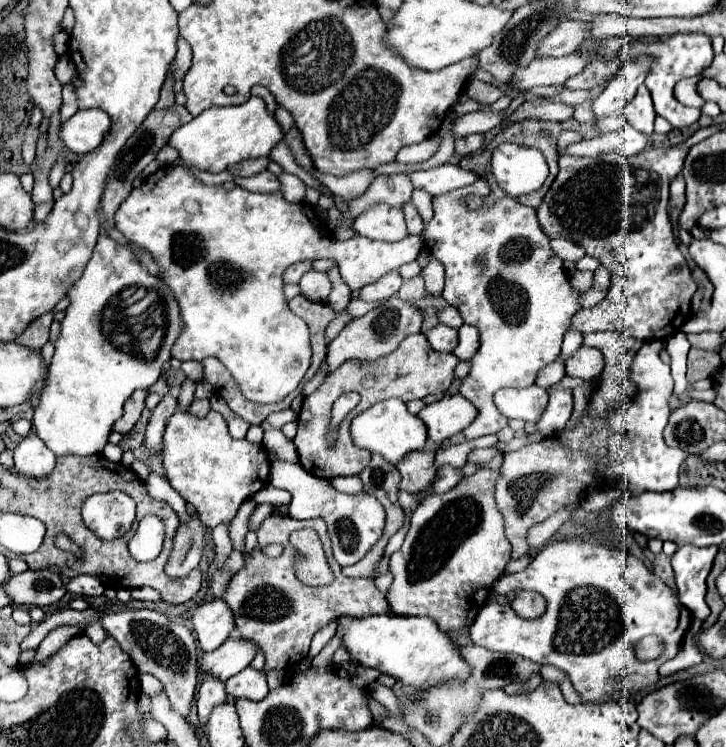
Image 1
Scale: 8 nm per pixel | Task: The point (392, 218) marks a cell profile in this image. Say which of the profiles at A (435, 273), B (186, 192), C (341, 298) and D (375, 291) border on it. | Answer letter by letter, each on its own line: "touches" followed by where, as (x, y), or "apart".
A: apart
B: touches (380, 240)
C: apart
D: apart

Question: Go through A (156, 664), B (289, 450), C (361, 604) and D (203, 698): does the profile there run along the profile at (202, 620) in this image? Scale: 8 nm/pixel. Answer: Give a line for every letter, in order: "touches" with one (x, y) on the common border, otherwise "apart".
A: touches (195, 638)
B: apart
C: touches (230, 610)
D: apart

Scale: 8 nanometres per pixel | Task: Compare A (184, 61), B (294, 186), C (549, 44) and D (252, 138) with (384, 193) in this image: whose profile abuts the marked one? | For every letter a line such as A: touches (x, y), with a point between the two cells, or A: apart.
A: apart
B: apart
C: apart
D: apart

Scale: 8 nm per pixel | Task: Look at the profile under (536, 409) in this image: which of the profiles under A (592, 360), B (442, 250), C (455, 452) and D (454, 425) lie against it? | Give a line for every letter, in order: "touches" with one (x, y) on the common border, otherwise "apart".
A: apart
B: touches (506, 387)
C: apart
D: apart

